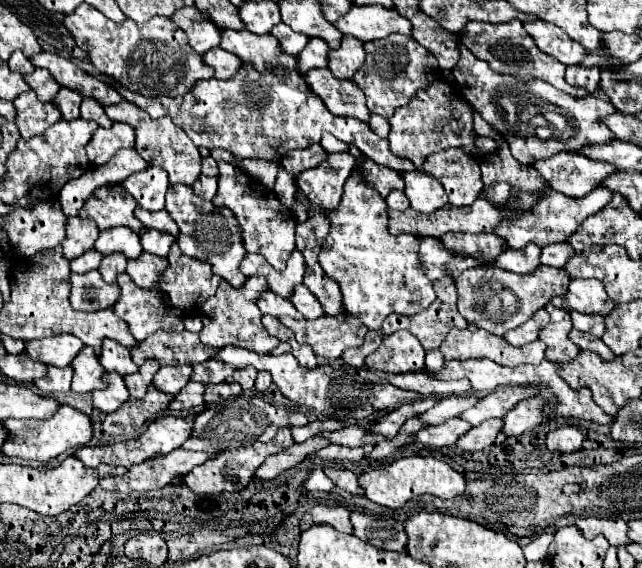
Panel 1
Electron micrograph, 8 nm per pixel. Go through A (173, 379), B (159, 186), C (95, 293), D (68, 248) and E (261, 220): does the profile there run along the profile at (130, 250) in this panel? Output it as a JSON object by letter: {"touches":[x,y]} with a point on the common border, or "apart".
{"A":"apart","B":"apart","C":"apart","D":{"touches":[96,240]},"E":"apart"}

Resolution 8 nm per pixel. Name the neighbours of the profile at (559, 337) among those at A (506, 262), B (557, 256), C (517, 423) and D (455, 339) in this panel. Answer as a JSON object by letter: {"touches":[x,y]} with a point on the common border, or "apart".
{"A":"apart","B":"apart","C":"apart","D":{"touches":[546,346]}}

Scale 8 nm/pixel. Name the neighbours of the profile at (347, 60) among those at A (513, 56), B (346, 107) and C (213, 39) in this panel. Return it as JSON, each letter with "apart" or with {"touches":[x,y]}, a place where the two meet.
{"A":"apart","B":{"touches":[336,76]},"C":"apart"}

